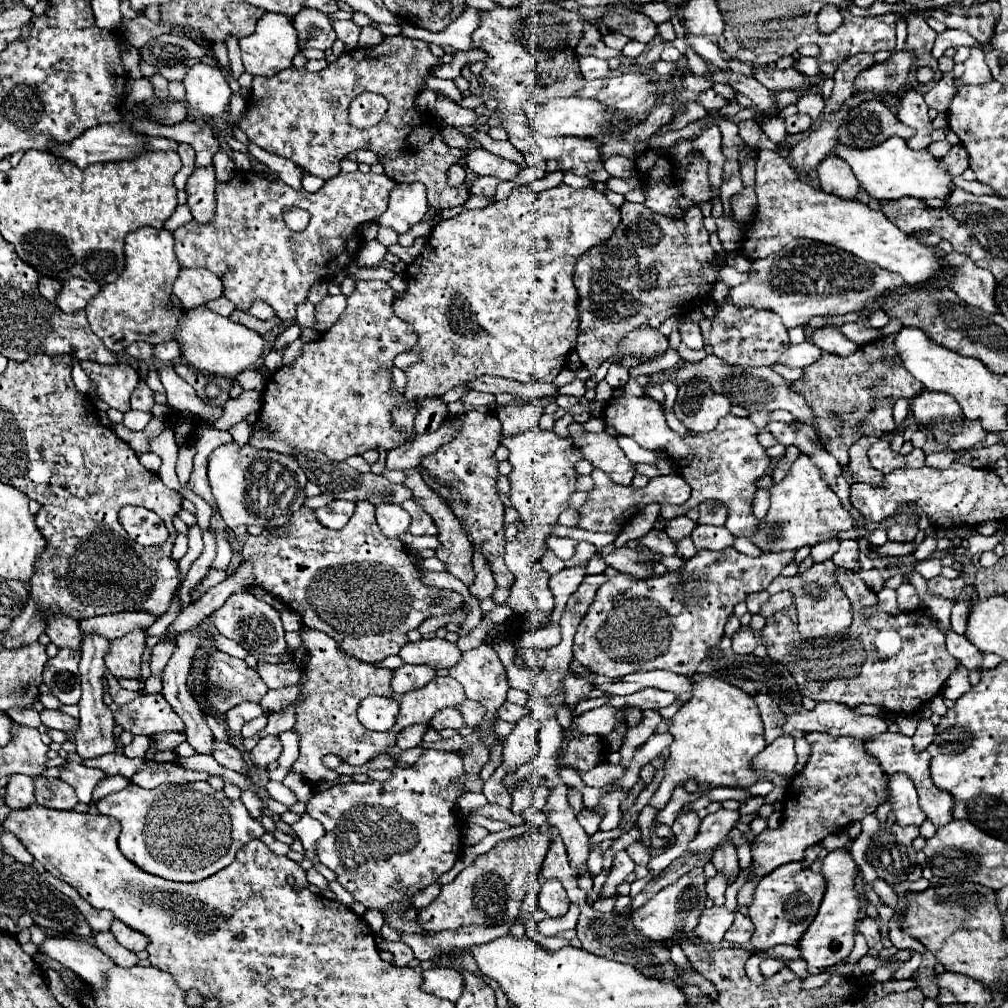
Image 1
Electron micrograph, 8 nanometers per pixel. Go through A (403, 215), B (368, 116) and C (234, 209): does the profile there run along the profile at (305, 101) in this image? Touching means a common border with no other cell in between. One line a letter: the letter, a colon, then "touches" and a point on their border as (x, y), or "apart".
A: touches (425, 190)
B: touches (355, 98)
C: touches (390, 177)

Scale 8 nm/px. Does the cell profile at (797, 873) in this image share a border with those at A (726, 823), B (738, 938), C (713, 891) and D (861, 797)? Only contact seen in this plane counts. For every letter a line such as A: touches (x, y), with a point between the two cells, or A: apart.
A: apart
B: touches (753, 928)
C: apart
D: touches (768, 874)

